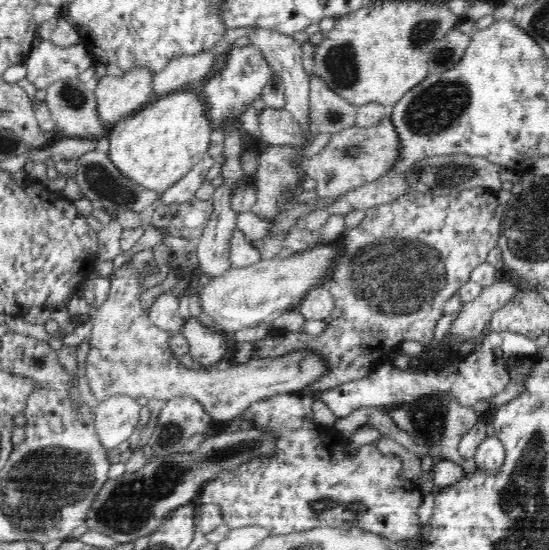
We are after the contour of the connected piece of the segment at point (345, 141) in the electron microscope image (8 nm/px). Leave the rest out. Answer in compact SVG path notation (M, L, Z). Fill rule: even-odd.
M387 114L378 125L368 128L355 126L331 134L329 143L322 151L305 163L305 175L315 179L316 195L325 201L328 196L344 194L386 174L398 158L399 146L399 136Z

